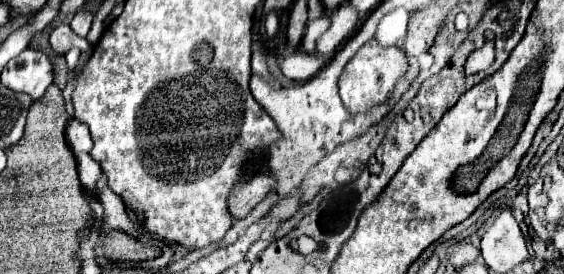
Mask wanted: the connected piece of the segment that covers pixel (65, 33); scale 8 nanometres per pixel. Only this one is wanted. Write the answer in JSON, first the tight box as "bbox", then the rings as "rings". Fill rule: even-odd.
{"bbox":[50,24,90,55],"rings":[[[61,24],[50,35],[50,43],[54,44],[54,51],[65,55],[70,48],[78,48],[80,52],[86,52],[90,48],[90,42],[86,38],[80,38],[72,32],[68,24]]]}

